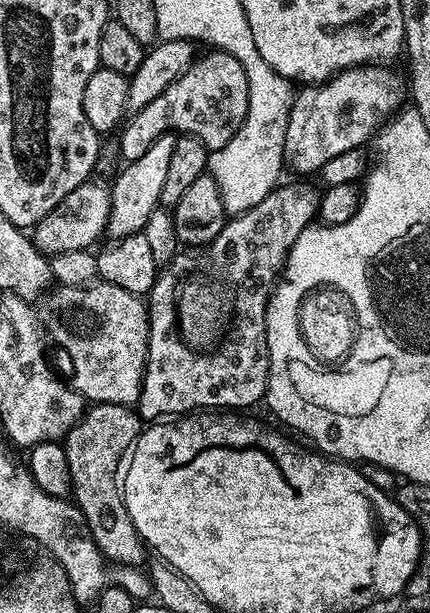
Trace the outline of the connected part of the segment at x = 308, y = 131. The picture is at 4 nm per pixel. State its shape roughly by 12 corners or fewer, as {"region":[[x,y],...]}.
{"region":[[384,66],[301,87],[284,164],[316,174],[400,106]]}

